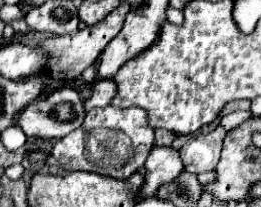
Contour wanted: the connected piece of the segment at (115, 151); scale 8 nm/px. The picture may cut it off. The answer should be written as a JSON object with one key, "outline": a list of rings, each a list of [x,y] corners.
{"outline":[[[93,108],[87,112],[85,122],[57,140],[53,146],[53,158],[63,170],[87,170],[113,178],[129,178],[137,172],[153,148],[153,128],[145,120],[141,108]]]}

